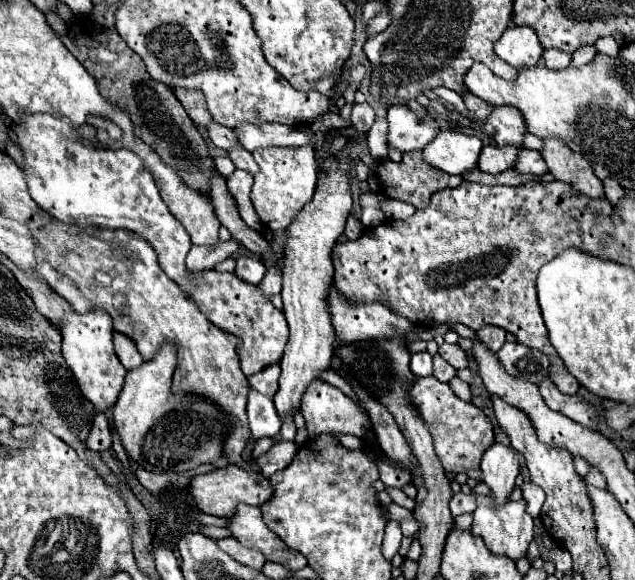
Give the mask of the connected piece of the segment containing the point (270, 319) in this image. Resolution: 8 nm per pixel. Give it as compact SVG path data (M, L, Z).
M207 270L197 274L195 290L187 298L197 304L199 312L205 314L209 322L213 322L217 328L225 332L231 332L241 340L239 360L243 374L249 376L263 370L269 364L279 362L287 344L287 322L283 318L283 312L277 310L257 286L241 282L235 274Z

